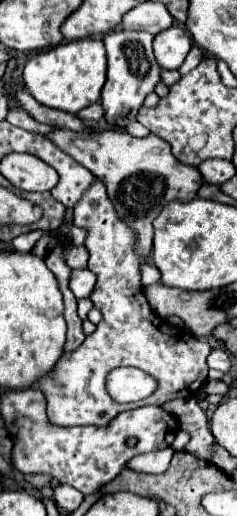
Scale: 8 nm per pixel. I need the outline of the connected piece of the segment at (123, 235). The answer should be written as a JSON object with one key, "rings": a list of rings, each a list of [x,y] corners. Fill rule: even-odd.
{"rings":[[[95,179],[91,183],[91,187],[83,193],[83,197],[75,203],[73,225],[87,227],[87,231],[89,231],[89,237],[85,239],[85,247],[89,249],[89,255],[91,255],[89,269],[97,275],[97,285],[95,285],[95,291],[91,293],[91,301],[103,313],[103,321],[97,325],[97,331],[93,335],[89,335],[79,345],[79,349],[65,353],[57,361],[57,365],[53,367],[51,373],[47,373],[43,379],[39,379],[39,389],[43,391],[43,395],[47,399],[49,419],[61,427],[63,425],[65,427],[71,427],[71,425],[99,425],[101,427],[101,425],[107,425],[117,413],[121,413],[125,409],[135,409],[135,407],[143,407],[143,405],[163,405],[165,401],[175,399],[175,397],[195,395],[207,379],[207,371],[209,371],[207,355],[211,353],[211,347],[207,341],[197,339],[195,335],[187,333],[185,329],[173,327],[167,321],[159,319],[159,315],[155,315],[149,309],[149,303],[143,295],[143,285],[141,285],[141,263],[143,261],[135,253],[137,233],[123,219],[119,219],[115,205],[107,197],[107,189],[105,189],[103,181]],[[123,365],[131,365],[131,367],[137,367],[137,369],[149,373],[157,381],[157,389],[141,401],[127,403],[127,405],[115,403],[109,397],[109,393],[105,391],[105,377],[111,369],[123,367]]]}

